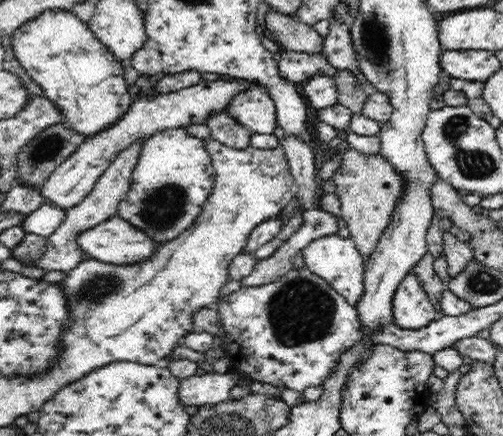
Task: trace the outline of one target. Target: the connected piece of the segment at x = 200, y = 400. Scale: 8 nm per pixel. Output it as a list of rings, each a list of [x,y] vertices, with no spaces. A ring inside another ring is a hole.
[[[207,372],[203,375],[191,375],[180,380],[178,398],[186,405],[215,405],[230,400],[229,391],[237,386],[235,373],[218,374]]]

